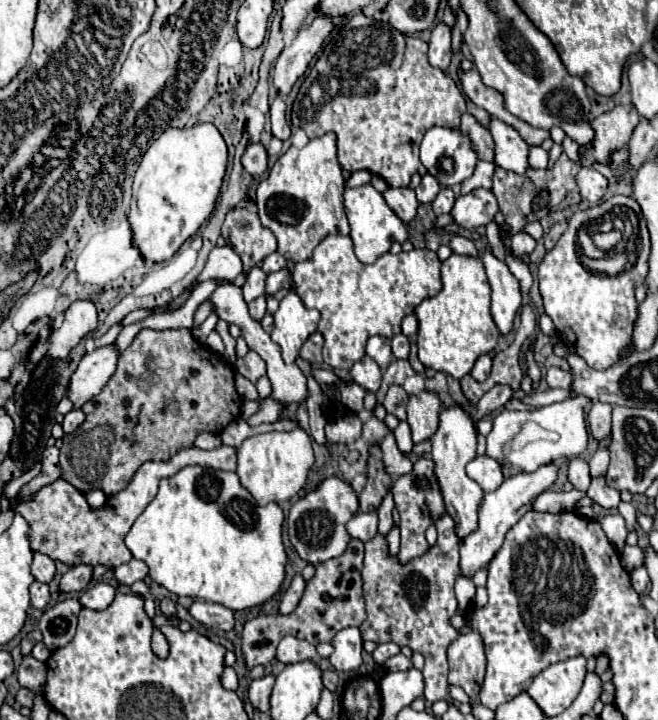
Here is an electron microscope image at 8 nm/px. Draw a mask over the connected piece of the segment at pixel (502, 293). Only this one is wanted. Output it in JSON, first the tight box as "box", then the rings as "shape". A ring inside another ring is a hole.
{"box":[481,247,521,333],"shape":[[[491,247],[481,253],[489,283],[491,283],[491,315],[501,333],[509,333],[513,327],[515,313],[521,309],[521,287],[507,263],[491,255]]]}

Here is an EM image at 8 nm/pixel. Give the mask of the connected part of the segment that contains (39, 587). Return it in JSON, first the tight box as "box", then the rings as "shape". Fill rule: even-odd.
{"box":[31,581,51,609],"shape":[[[33,581],[31,585],[31,605],[37,607],[37,609],[43,609],[51,599],[51,593],[49,593],[49,587],[45,583],[39,583],[39,581]]]}

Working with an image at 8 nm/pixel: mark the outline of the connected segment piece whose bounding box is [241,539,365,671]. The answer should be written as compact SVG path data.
M351 539L345 553L337 559L329 559L321 563L315 571L315 577L307 583L305 593L291 615L259 615L245 623L241 637L241 651L245 659L247 671L255 665L267 665L275 657L277 643L285 635L293 635L297 639L309 641L311 645L329 643L337 631L343 627L359 627L365 619L365 603L363 603L363 543Z

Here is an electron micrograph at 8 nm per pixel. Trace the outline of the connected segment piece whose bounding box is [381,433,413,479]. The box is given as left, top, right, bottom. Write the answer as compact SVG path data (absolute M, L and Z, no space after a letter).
M389 433L389 435L383 439L383 443L381 443L381 451L383 451L385 471L387 471L393 479L397 479L397 477L401 477L401 475L405 475L405 473L412 471L413 461L407 459L407 457L397 449L393 433Z

